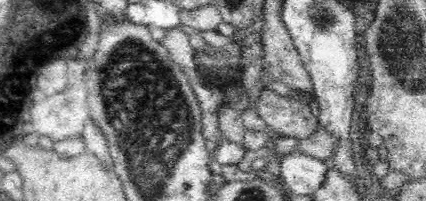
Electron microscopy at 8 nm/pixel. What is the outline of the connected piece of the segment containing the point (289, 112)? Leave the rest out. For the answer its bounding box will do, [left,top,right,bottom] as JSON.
[255,88,320,140]

